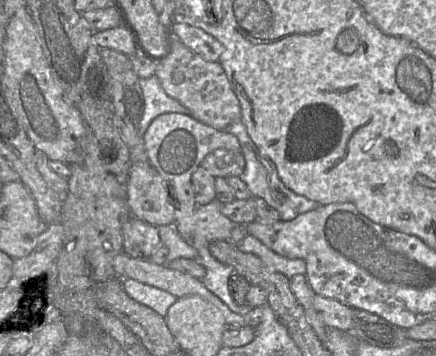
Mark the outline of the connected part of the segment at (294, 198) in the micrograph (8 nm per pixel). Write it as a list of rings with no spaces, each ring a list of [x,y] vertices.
[[[242,120],[230,124],[225,130],[235,135],[240,142],[241,152],[245,159],[245,169],[240,179],[247,184],[252,197],[262,198],[269,206],[279,212],[282,221],[291,221],[300,214],[314,210],[319,206],[317,202],[294,193],[283,184],[275,164],[259,151]]]

